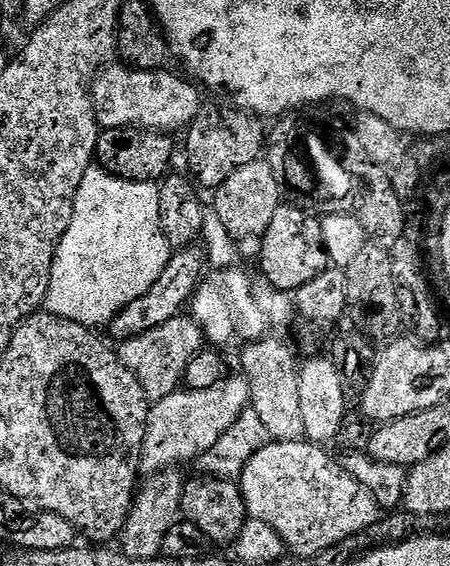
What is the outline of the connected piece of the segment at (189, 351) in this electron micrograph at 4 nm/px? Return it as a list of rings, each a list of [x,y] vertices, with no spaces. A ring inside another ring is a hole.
[[[177,316],[144,333],[121,341],[116,353],[124,366],[136,376],[146,398],[155,402],[179,389],[188,361],[198,354],[203,344],[204,335],[197,322],[188,316]]]

